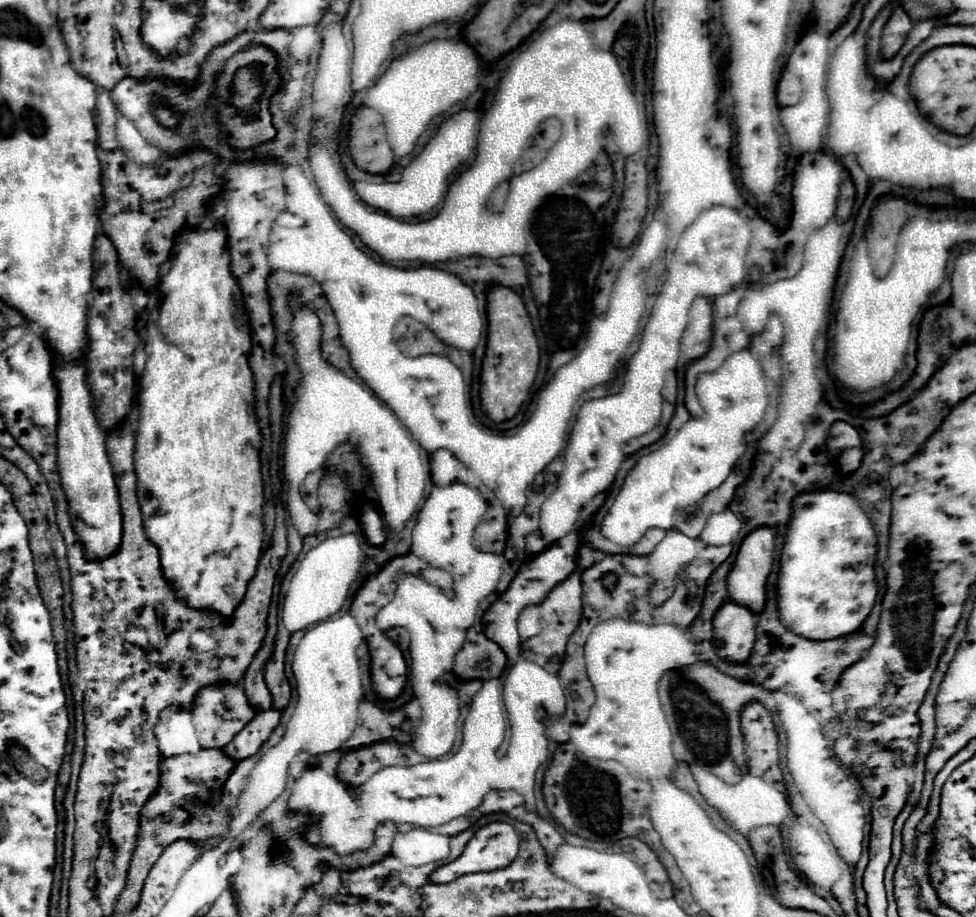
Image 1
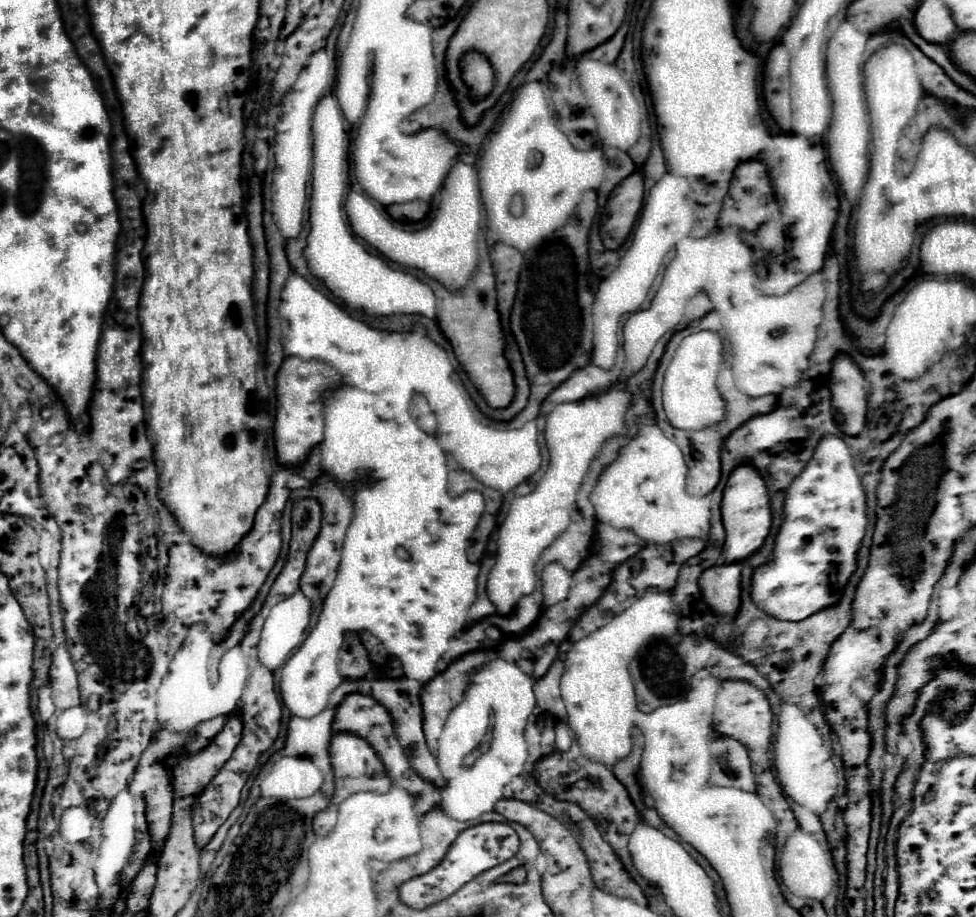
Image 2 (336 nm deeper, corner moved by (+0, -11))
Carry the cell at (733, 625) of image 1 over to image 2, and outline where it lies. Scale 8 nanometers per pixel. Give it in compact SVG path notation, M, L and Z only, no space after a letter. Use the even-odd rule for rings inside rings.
M741 563L715 565L701 573L699 587L703 601L717 615L735 615L741 603L739 599L739 581L741 581Z

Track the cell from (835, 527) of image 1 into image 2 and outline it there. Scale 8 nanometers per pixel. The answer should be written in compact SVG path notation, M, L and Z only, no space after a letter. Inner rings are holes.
M825 435L819 439L813 457L809 459L801 475L797 475L797 479L793 479L793 483L787 489L783 513L785 519L775 537L773 561L753 571L751 599L759 609L763 609L765 613L777 619L801 621L821 611L821 607L837 603L837 585L845 585L853 575L853 571L857 569L855 553L865 535L865 525L867 525L865 493L861 487L861 479L853 467L851 451L841 437Z

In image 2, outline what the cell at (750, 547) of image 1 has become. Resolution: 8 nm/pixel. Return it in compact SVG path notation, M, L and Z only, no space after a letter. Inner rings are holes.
M751 463L737 465L723 489L723 501L721 501L721 517L725 527L725 543L723 543L723 555L727 563L741 561L755 553L771 529L771 509L769 509L769 495L767 485L761 473Z

